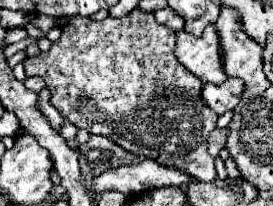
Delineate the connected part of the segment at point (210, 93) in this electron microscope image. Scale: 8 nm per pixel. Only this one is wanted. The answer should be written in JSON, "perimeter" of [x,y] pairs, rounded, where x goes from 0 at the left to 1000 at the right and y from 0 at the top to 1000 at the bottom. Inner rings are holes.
{"perimeter":[[[835,374],[813,413],[769,413],[755,403],[740,422],[740,481],[755,490],[755,510],[791,549],[813,558],[842,529],[857,529],[879,490],[879,451],[894,432],[886,383],[872,374]]]}

